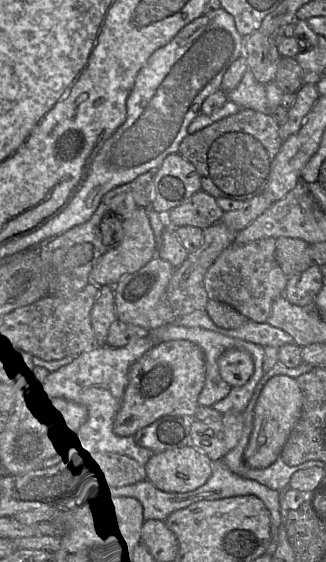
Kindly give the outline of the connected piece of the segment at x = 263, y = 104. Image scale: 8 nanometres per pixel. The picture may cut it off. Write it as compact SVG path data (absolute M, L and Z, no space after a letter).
M249 69L246 70L239 85L226 95L228 100L235 102L242 108L250 108L267 115L272 114L265 85L259 83Z

